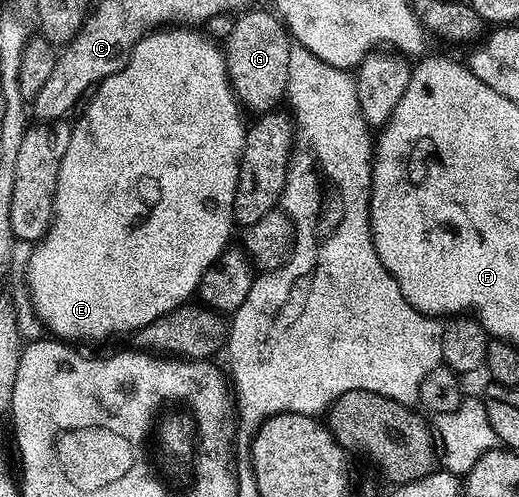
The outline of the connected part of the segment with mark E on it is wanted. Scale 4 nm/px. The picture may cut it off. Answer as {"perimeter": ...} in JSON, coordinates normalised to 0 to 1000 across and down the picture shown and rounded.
{"perimeter":[[[306,56],[281,76],[272,76],[258,91],[243,127],[222,149],[189,167],[177,201],[164,207],[162,219],[166,223],[152,233],[150,247],[141,247],[131,306],[123,306],[123,322],[116,322],[104,388],[104,439],[79,487],[58,505],[48,573],[58,590],[66,630],[98,674],[119,684],[152,680],[158,688],[173,688],[179,680],[212,680],[218,672],[256,674],[293,652],[293,644],[331,628],[364,602],[358,600],[364,592],[372,594],[380,586],[393,547],[401,547],[401,539],[426,521],[428,507],[441,489],[435,485],[443,479],[443,461],[453,461],[455,455],[451,396],[476,256],[470,245],[466,254],[466,237],[459,231],[462,207],[443,179],[434,107],[418,82],[374,56]]]}

